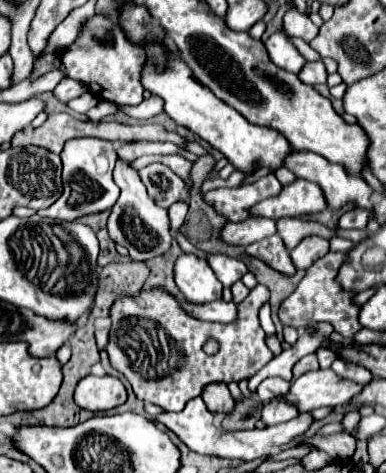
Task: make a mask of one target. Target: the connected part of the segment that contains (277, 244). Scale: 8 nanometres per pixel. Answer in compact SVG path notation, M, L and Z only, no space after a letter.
M277 234L269 236L269 238L261 240L261 242L255 242L255 244L247 246L245 250L247 250L249 256L269 264L269 268L273 268L273 270L277 270L277 272L281 272L285 276L295 274L295 266L293 266L291 258L289 258L289 252L287 252L283 240Z

